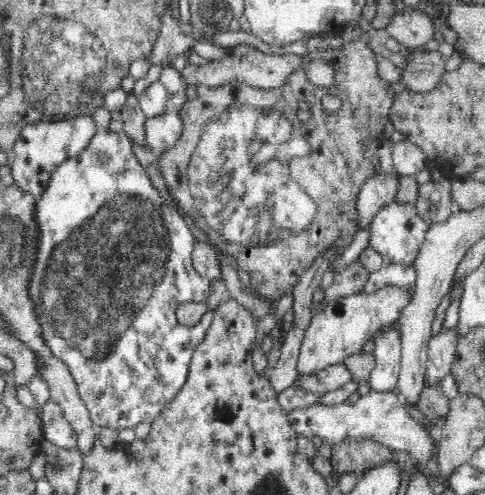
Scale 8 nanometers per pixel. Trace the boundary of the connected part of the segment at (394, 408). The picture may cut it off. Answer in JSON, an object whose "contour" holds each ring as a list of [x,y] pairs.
{"contour":[[[371,389],[368,394],[358,398],[356,404],[343,402],[336,405],[313,405],[301,407],[288,413],[288,419],[292,428],[298,434],[302,434],[308,439],[319,437],[324,443],[340,442],[344,436],[361,436],[379,443],[380,446],[388,447],[392,450],[404,450],[408,452],[418,466],[426,464],[436,448],[434,448],[434,438],[430,432],[424,428],[424,424],[416,422],[411,418],[406,410],[404,399],[393,391],[378,392]]]}

